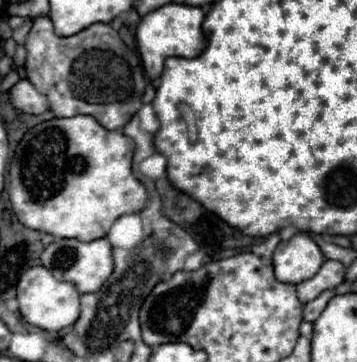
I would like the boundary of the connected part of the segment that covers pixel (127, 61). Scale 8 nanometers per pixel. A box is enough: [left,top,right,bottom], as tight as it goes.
[24,17,146,129]

